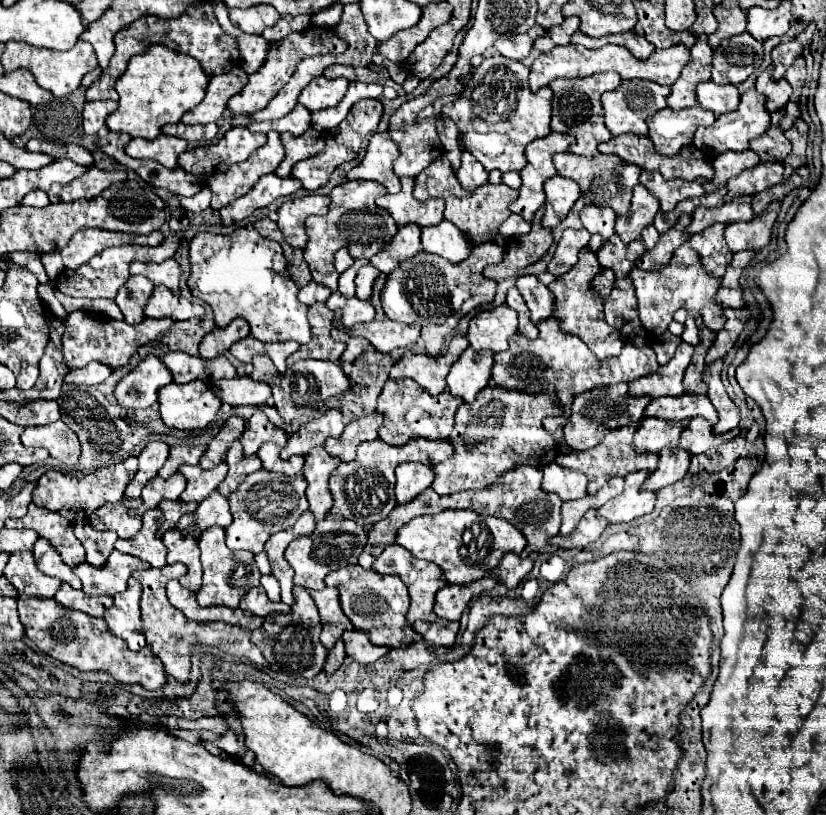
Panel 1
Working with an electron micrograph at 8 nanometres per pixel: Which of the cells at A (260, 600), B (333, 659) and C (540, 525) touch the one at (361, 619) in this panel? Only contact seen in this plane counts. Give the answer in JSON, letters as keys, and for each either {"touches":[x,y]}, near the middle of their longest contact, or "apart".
{"A":"apart","B":"apart","C":{"touches":[363,567]}}

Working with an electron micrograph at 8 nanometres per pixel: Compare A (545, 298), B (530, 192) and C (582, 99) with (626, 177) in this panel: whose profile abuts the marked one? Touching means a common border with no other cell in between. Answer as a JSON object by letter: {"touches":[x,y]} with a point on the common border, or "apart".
{"A":"apart","B":{"touches":[553,161]},"C":{"touches":[580,155]}}

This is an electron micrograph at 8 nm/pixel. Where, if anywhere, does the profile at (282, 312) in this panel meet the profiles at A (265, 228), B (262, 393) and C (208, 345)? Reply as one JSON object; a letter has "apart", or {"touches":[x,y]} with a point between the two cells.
{"A":{"touches":[265,237]},"B":"apart","C":{"touches":[235,319]}}

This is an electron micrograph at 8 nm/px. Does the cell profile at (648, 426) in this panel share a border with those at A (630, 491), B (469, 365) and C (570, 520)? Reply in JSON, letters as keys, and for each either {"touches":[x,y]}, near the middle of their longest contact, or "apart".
{"A":"apart","B":"apart","C":"apart"}

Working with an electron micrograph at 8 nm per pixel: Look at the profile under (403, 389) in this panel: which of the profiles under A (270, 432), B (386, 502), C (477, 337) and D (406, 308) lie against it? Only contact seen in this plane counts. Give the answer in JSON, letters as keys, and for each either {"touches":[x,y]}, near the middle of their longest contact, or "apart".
{"A":"apart","B":{"touches":[410,440]},"C":"apart","D":"apart"}

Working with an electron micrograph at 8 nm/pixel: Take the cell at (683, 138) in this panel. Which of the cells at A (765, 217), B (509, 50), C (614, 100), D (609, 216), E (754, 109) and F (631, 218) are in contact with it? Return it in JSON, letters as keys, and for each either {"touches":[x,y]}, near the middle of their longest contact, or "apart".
{"A":"apart","B":"apart","C":{"touches":[653,115]},"D":"apart","E":{"touches":[700,126]},"F":"apart"}

